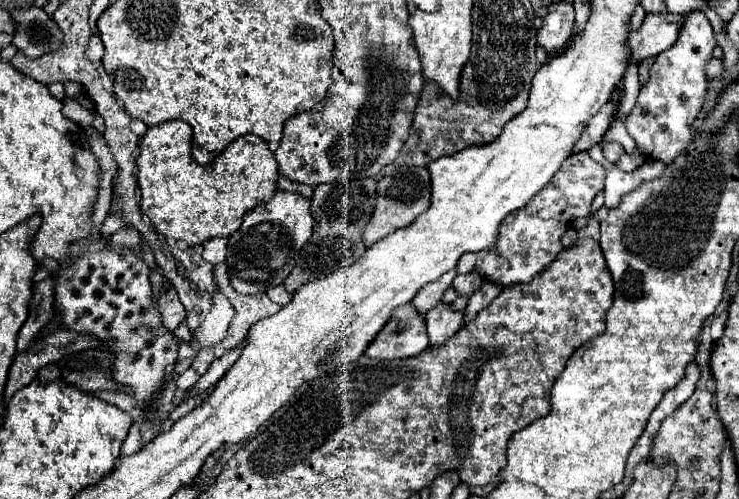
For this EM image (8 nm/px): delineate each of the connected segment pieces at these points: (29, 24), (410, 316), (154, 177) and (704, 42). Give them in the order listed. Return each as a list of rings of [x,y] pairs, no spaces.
[[[29,7],[25,11],[13,11],[11,15],[17,25],[11,43],[29,59],[37,59],[43,53],[61,47],[63,33],[43,9]]]
[[[409,301],[409,305],[401,305],[401,309],[393,311],[393,317],[389,317],[385,329],[371,341],[365,355],[379,361],[393,361],[415,357],[427,347],[425,319]]]
[[[169,121],[147,129],[141,139],[141,155],[137,157],[141,209],[161,235],[183,239],[191,247],[213,237],[229,237],[235,233],[247,211],[267,203],[275,195],[279,179],[273,151],[257,135],[235,139],[209,165],[193,161],[192,145],[191,126],[183,121]]]
[[[689,15],[683,21],[677,41],[655,57],[655,63],[649,69],[649,83],[641,89],[631,115],[627,115],[625,119],[627,133],[635,139],[637,147],[641,147],[649,159],[671,163],[693,143],[691,123],[697,119],[697,113],[703,105],[707,87],[705,63],[713,57],[711,51],[715,43],[717,41],[707,17]]]

